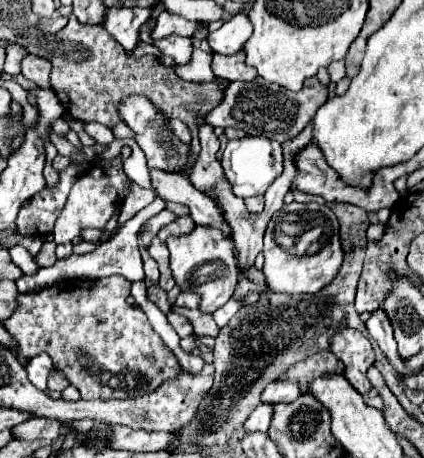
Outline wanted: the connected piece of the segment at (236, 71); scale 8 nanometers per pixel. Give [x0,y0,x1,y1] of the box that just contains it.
[213,52,257,80]

